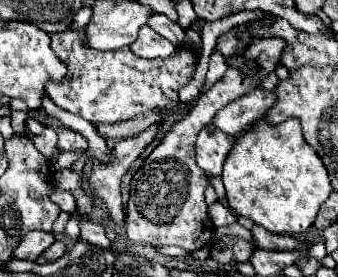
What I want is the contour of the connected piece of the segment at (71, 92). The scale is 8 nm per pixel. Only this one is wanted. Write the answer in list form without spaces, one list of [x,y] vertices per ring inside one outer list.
[[[85,28],[79,30],[65,30],[55,36],[51,36],[51,48],[55,54],[67,64],[67,76],[59,82],[47,82],[45,92],[47,96],[63,110],[69,110],[73,114],[83,116],[91,124],[115,124],[123,120],[131,120],[137,114],[151,110],[151,108],[175,108],[179,104],[177,90],[193,80],[193,72],[197,66],[197,56],[195,50],[187,44],[177,46],[175,54],[169,58],[155,58],[155,60],[145,60],[135,56],[129,48],[119,48],[119,50],[93,50],[85,44]]]

